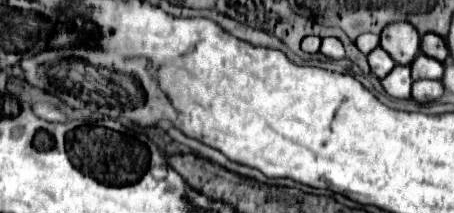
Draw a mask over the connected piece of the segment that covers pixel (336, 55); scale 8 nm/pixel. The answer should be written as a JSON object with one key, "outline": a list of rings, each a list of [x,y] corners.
{"outline":[[[326,37],[322,39],[322,47],[320,53],[330,57],[330,59],[344,59],[344,47],[336,37]]]}

